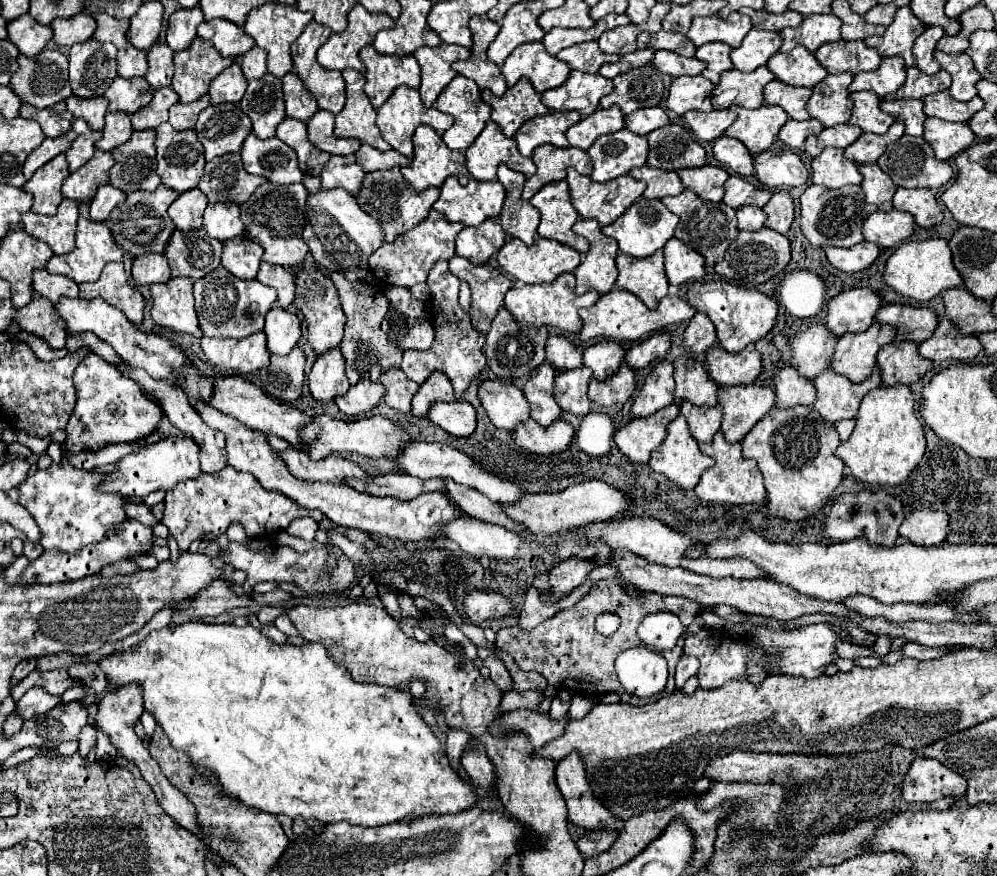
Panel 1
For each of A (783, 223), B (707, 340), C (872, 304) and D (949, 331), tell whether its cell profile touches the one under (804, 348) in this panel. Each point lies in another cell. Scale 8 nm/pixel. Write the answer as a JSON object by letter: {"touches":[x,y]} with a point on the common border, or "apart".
{"A":"apart","B":"apart","C":{"touches":[830,330]},"D":"apart"}

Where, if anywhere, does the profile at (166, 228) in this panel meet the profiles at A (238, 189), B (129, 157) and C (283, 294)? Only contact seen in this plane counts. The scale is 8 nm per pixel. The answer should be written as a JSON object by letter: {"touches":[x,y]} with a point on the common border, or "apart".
{"A":"apart","B":{"touches":[144,189]},"C":"apart"}

